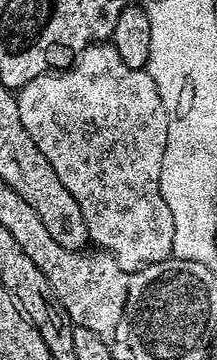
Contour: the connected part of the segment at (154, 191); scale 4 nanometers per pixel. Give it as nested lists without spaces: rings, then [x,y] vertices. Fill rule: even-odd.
[[[99,43],[89,45],[81,55],[74,60],[69,69],[41,73],[32,83],[28,83],[23,89],[17,90],[18,106],[20,107],[20,120],[24,122],[24,128],[28,135],[32,135],[32,143],[44,151],[44,159],[52,163],[56,175],[60,175],[60,183],[68,187],[72,199],[80,203],[80,211],[84,215],[84,223],[90,232],[90,240],[99,250],[111,253],[122,269],[143,269],[145,265],[151,265],[157,261],[164,261],[172,254],[172,211],[168,211],[168,203],[164,203],[164,195],[160,195],[160,167],[164,159],[164,147],[168,143],[168,115],[164,111],[164,103],[160,99],[160,91],[156,91],[156,83],[152,75],[146,69],[133,69],[120,59],[113,43]]]

